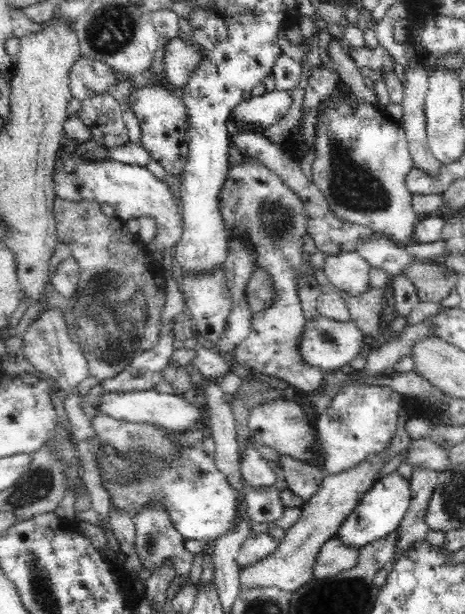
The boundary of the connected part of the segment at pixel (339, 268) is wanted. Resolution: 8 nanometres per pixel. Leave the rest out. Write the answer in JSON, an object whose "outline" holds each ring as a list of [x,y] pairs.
{"outline":[[[355,250],[326,255],[321,269],[337,291],[359,296],[370,290],[371,266]]]}

